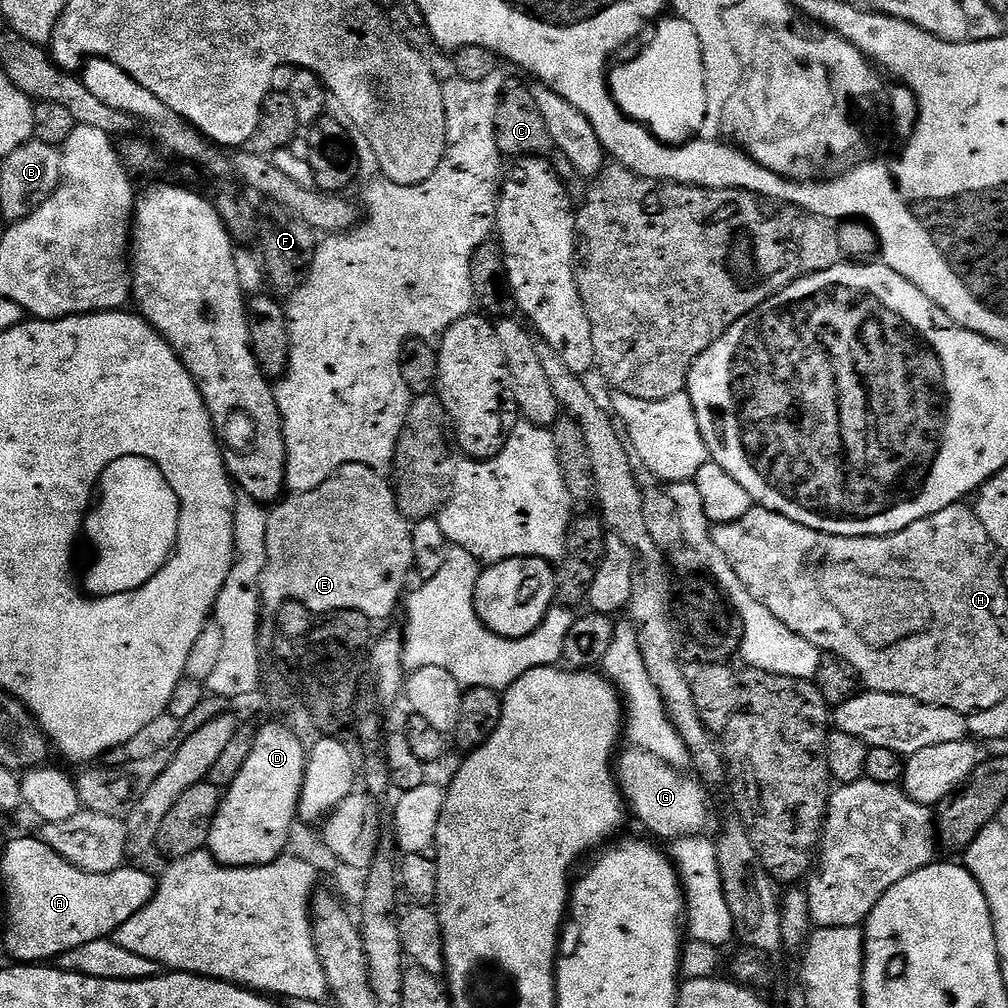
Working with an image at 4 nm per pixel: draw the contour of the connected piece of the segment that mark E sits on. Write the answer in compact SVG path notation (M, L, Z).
M347 464L322 486L289 495L269 511L266 566L260 579L260 603L265 609L275 610L293 600L314 614L360 612L376 622L386 619L399 604L401 607L404 583L414 568L412 524L400 515L393 485L384 478L370 466Z

